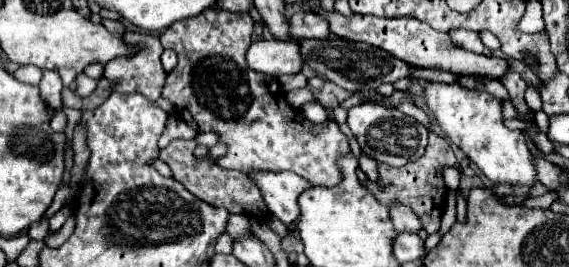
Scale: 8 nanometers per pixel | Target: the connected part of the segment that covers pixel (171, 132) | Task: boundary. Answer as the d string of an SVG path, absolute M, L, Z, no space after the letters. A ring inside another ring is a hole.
M169 117L167 127L159 139L159 149L167 147L173 139L193 139L195 135L197 135L197 131L193 131L193 127L183 123L179 117Z

